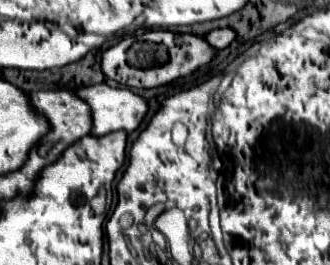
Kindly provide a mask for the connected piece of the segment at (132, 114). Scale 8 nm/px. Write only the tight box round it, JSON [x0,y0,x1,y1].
[75,84,147,136]

